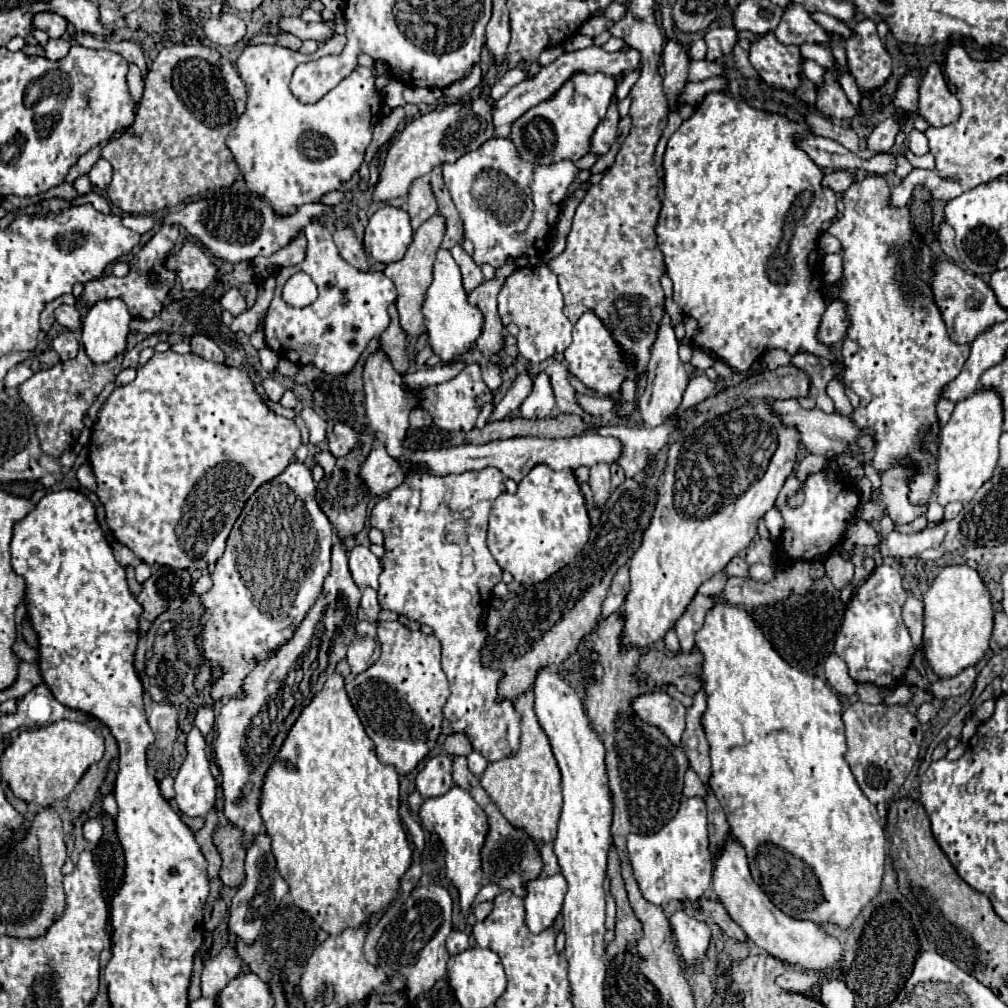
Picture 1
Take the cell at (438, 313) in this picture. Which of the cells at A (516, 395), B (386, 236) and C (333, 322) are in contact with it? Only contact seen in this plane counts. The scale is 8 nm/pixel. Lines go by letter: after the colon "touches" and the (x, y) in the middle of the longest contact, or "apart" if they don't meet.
A: apart
B: apart
C: apart

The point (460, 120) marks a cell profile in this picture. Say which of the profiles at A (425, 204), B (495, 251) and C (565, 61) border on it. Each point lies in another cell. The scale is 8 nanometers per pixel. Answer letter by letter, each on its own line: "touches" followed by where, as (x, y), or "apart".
A: touches (411, 184)
B: touches (465, 152)
C: touches (491, 116)

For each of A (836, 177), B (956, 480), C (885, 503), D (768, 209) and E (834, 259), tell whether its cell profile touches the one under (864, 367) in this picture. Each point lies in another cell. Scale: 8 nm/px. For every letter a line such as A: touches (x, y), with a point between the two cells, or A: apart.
A: touches (849, 186)
B: touches (936, 469)
C: touches (909, 480)
D: touches (842, 362)
E: touches (842, 266)

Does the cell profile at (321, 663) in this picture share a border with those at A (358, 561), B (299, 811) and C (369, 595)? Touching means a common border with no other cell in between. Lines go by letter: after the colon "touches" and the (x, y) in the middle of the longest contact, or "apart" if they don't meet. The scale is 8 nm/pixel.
A: touches (350, 572)
B: touches (280, 749)
C: touches (360, 599)

